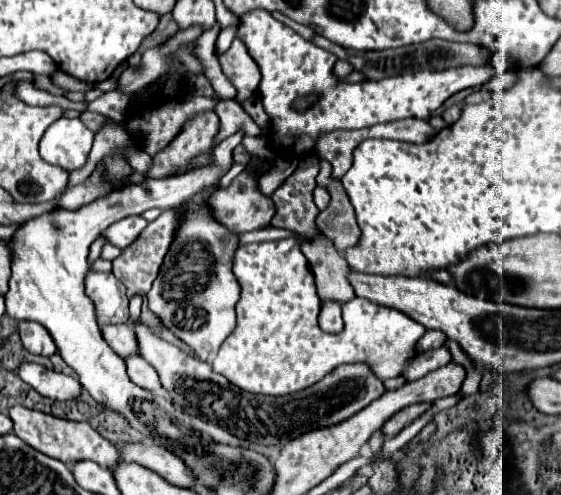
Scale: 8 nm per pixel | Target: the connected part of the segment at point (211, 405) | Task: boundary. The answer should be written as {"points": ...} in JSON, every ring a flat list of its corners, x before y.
{"points":[[133,323,139,355,157,371,163,389,171,395,173,403,183,407,189,417,201,417,229,431,245,443,257,445,285,445,301,433,337,425,347,417,353,417,365,409,371,401,385,393,381,379,369,369,369,365,341,365,327,373,317,385,303,389,301,393,285,397,267,397,253,395,235,385,231,385,223,375,217,375,209,363,199,361,191,353,181,351,179,347,167,343,155,335,147,325]]}

